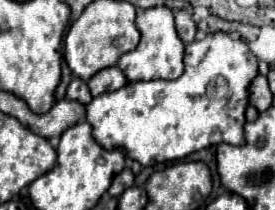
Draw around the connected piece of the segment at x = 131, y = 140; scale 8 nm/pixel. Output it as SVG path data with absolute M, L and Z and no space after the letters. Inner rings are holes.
M213 32L201 40L193 40L185 48L185 70L177 80L151 80L151 82L127 82L115 92L97 96L87 104L87 122L93 126L93 138L107 150L121 150L141 166L153 166L157 162L181 160L207 146L221 142L241 146L245 144L245 110L249 106L249 88L253 78L259 74L257 58L243 38L231 38L227 32ZM217 76L227 80L227 94L223 98L207 96L207 86Z

